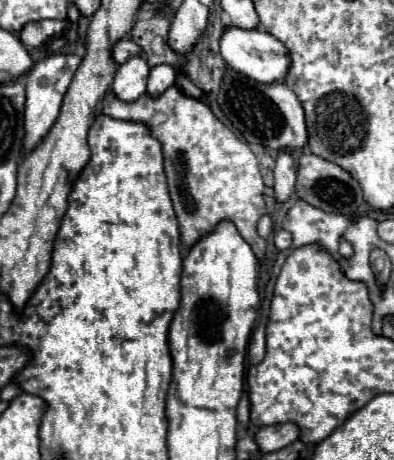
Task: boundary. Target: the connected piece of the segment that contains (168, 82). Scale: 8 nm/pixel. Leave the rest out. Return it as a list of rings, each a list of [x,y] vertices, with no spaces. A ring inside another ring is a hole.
[[[158,64],[150,70],[150,78],[148,78],[148,88],[146,92],[152,96],[162,94],[166,88],[170,88],[176,80],[176,72],[174,68],[170,68],[170,64]]]

